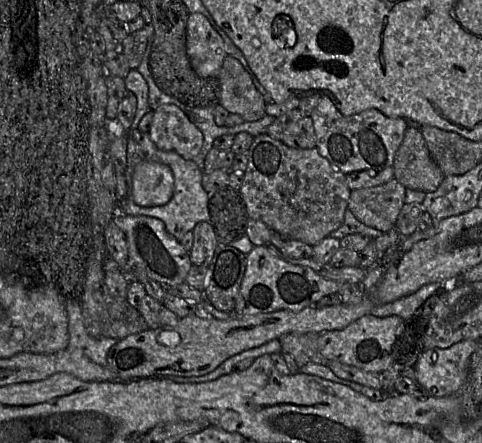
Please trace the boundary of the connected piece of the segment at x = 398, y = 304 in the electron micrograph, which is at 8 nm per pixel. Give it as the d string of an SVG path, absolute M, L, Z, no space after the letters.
M433 282L423 285L412 294L401 297L389 303L377 303L370 313L377 317L398 315L404 320L410 318L414 312L433 294L443 289L443 283Z

